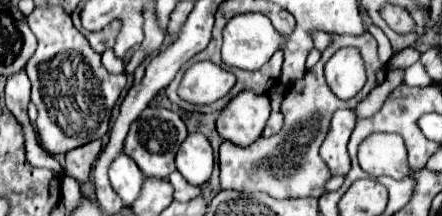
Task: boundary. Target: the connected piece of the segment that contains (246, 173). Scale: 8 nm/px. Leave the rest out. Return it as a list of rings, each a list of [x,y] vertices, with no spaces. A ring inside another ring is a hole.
[[[364,32],[360,38],[334,36],[334,44],[322,52],[320,62],[314,68],[306,70],[306,76],[302,80],[296,80],[296,84],[292,84],[288,94],[284,96],[282,114],[286,118],[286,124],[276,136],[260,138],[248,148],[240,148],[232,142],[224,142],[220,146],[222,188],[242,190],[242,192],[266,192],[274,198],[304,198],[304,196],[320,198],[326,192],[326,182],[332,178],[326,162],[320,158],[320,146],[330,128],[332,114],[338,108],[356,108],[356,104],[384,80],[384,72],[386,68],[380,64],[380,60],[376,62],[376,40],[372,38],[372,34]],[[344,46],[358,46],[368,72],[368,82],[364,90],[360,90],[360,94],[354,96],[352,100],[338,100],[324,80],[324,64],[338,48]]]

